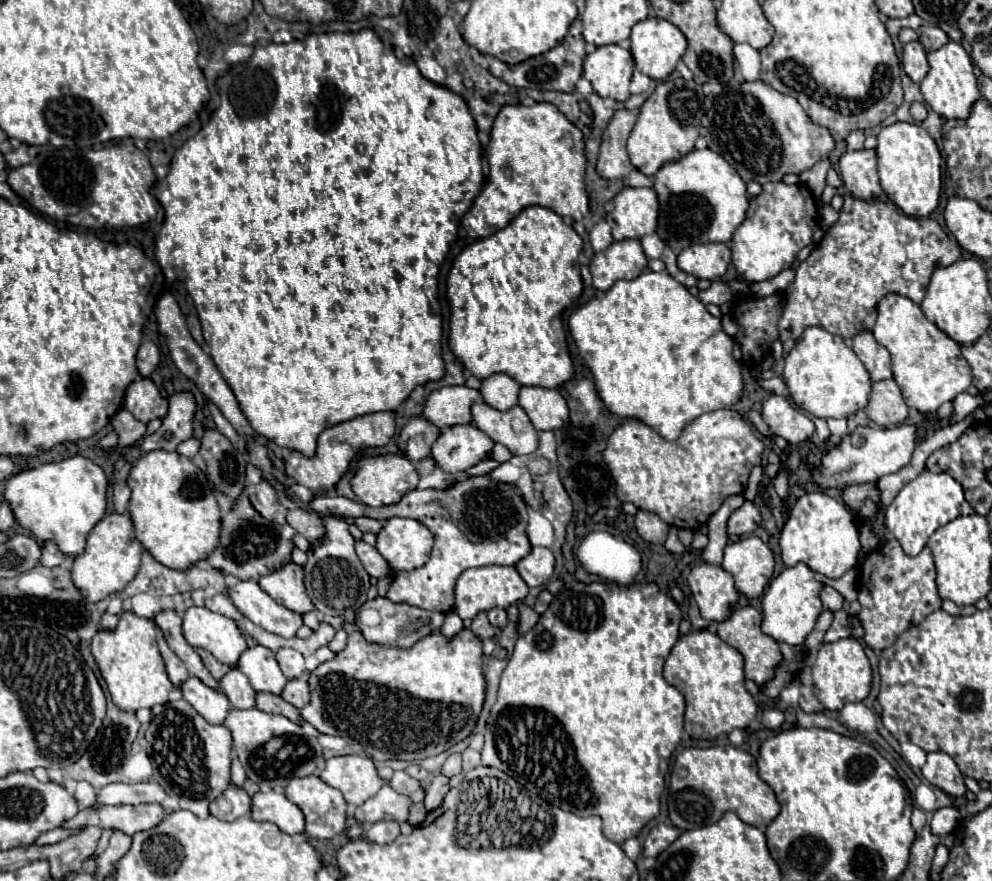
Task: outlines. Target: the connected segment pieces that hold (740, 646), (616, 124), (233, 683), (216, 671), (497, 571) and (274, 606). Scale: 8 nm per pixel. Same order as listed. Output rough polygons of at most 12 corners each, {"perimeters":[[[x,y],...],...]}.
{"perimeters":[[[736,608],[716,632],[746,658],[746,678],[770,682],[780,644],[760,630],[762,612]],[[622,108],[602,134],[598,174],[626,178],[634,166],[626,140],[636,116]],[[238,668],[220,680],[234,708],[256,706],[256,692]],[[208,650],[198,654],[208,672],[220,680],[230,668],[220,664]],[[514,566],[466,570],[454,612],[474,618],[524,602],[528,586]],[[256,580],[230,588],[234,606],[266,632],[294,638],[302,616]]]}

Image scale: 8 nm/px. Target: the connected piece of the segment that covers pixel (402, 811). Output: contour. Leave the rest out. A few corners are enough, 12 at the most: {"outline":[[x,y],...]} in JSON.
{"outline":[[384,786],[356,820],[408,822],[412,800]]}

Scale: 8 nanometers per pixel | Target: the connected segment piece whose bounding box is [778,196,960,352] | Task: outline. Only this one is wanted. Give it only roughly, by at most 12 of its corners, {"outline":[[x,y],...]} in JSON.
{"outline":[[846,196],[778,322],[850,340],[960,258],[936,220]]}

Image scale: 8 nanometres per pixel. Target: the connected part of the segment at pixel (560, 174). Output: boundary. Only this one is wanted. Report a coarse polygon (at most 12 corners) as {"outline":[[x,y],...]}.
{"outline":[[550,102],[504,106],[472,238],[528,206],[588,214],[582,132]]}

